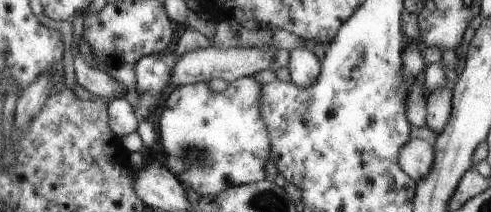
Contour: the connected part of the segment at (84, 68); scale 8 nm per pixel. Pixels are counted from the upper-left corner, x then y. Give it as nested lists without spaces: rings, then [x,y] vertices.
[[[72,47],[74,57],[74,71],[77,82],[86,91],[92,93],[95,98],[109,99],[125,98],[127,88],[118,80],[111,77],[107,72],[102,72],[97,68],[91,67],[78,49]]]

